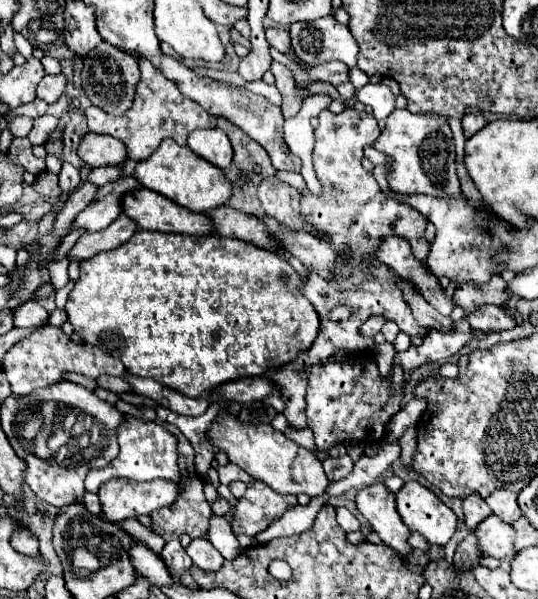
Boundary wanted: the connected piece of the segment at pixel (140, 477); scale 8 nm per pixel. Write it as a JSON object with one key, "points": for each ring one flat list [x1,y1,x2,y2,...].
{"points":[[126,415,124,423,118,429,118,443,120,443,120,455,108,467,92,469,88,473,86,491,98,493,102,483,116,479,116,477,134,479,134,481,152,481,152,479,164,477,164,479,180,481,180,469,176,463,178,439,170,431,166,431,162,425,140,421,132,415]]}

